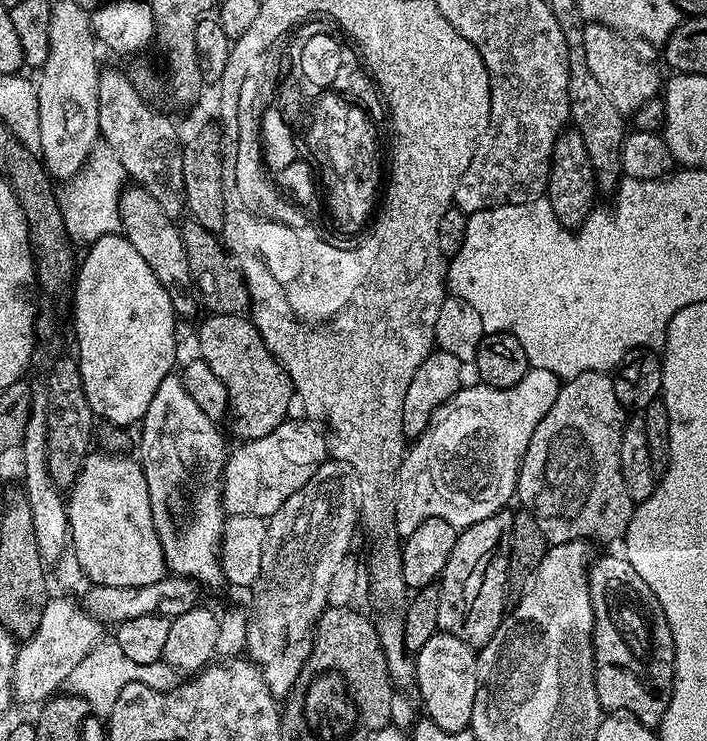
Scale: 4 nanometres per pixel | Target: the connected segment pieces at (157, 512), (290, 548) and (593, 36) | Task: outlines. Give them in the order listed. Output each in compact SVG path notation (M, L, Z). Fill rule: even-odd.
M173 374L162 378L162 386L154 393L154 398L150 402L150 410L146 410L142 423L139 425L140 431L140 456L138 463L144 469L146 478L146 490L150 490L150 504L152 517L154 518L154 530L158 534L158 542L162 546L164 555L164 567L173 577L188 577L199 582L201 585L221 583L222 569L220 566L220 537L224 535L224 521L226 513L222 499L222 481L224 479L224 462L226 459L226 448L224 452L224 436L219 432L217 421L206 418L202 410L194 403L194 398L190 398L189 391L186 390L183 379L179 375Z
M326 462L273 516L267 517L266 542L262 542L262 566L260 578L254 585L252 608L247 609L246 656L262 670L270 694L287 697L296 686L296 679L312 652L316 624L324 609L329 607L331 579L338 568L349 559L352 539L358 532L358 493L355 479L345 465Z
M588 22L582 34L586 66L590 66L590 74L598 78L602 90L610 97L610 102L621 114L635 114L644 100L653 99L661 91L662 76L656 69L658 64L657 49L648 40L642 40L635 34L625 34L617 29L608 28L604 24Z

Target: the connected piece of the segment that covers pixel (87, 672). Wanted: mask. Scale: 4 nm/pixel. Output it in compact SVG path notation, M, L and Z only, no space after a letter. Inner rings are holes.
M101 642L94 650L90 650L90 654L86 654L86 658L82 658L82 662L78 662L78 666L74 666L66 688L71 695L84 699L95 715L97 712L100 718L106 718L114 710L114 702L118 698L122 686L126 686L130 682L142 682L151 688L167 690L173 687L177 680L177 673L168 664L130 662L130 658L126 658L126 654L122 654L122 650L115 642L108 642L108 644Z

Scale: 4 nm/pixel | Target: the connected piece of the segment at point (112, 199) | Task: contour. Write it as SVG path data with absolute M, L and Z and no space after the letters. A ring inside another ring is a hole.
M97 143L88 156L88 162L84 165L83 170L72 177L67 185L68 200L66 196L66 203L63 205L62 211L69 241L87 246L98 238L119 233L120 196L124 193L125 187L126 173L122 162L118 162L114 150L110 150L107 144Z

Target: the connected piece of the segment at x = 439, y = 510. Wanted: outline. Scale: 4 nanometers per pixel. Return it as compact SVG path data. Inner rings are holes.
M529 367L527 374L522 378L522 382L518 382L509 388L495 388L489 384L481 384L479 382L473 382L469 388L464 388L465 386L457 387L456 391L451 393L448 399L444 401L444 404L438 406L438 410L434 410L426 430L420 431L413 439L416 441L413 444L411 441L407 445L404 460L400 464L400 473L396 479L397 533L401 537L406 538L414 530L418 530L418 526L422 526L422 522L426 522L426 518L446 518L446 522L450 522L450 526L463 530L474 526L478 522L482 522L482 518L490 518L496 512L505 511L509 507L508 499L513 499L516 496L516 479L520 473L520 463L526 454L526 446L530 446L530 438L534 434L538 422L542 422L542 418L546 418L546 410L550 410L550 406L554 406L554 398L558 398L561 383L560 377L555 376L550 370Z

